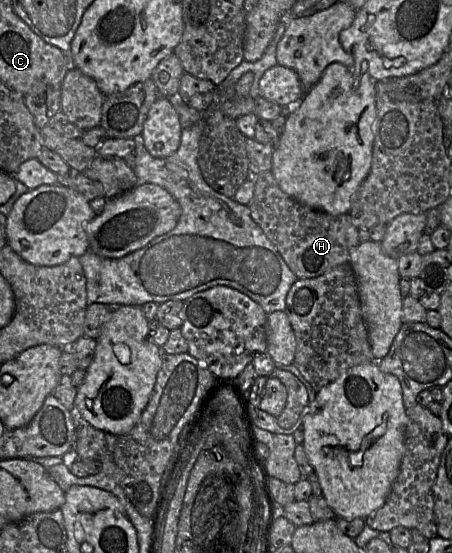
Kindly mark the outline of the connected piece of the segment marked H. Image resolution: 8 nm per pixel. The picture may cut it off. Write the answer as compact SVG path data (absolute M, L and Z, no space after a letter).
M272 171L263 172L255 177L254 195L248 207L252 219L261 227L288 267L300 279L315 278L338 265L349 263L351 251L360 243L359 229L353 224L349 213L334 216L300 203L280 189Z

